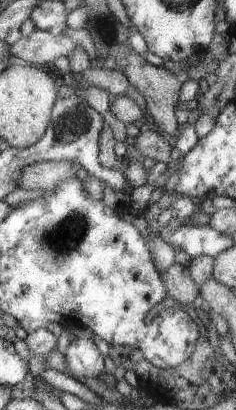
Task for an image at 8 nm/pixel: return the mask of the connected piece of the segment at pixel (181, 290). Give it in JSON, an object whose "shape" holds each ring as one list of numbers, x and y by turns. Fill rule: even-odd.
{"shape":[[174,262,174,265,159,274,167,289,167,295,175,299,176,303,192,303,198,297,199,285,192,281,190,270,186,266]]}

